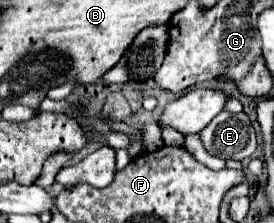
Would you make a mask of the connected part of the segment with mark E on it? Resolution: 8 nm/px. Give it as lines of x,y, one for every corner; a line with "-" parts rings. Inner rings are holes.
223,111
197,135
213,157
225,161
249,159
257,147
255,129
251,127
247,113

